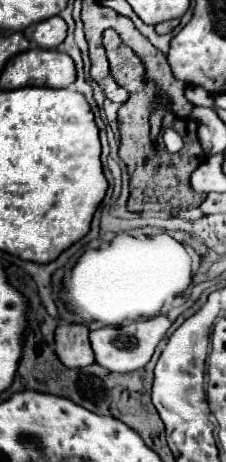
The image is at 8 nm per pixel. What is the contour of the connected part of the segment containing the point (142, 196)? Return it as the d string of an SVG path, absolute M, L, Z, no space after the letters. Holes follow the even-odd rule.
M105 30L103 34L103 46L107 50L107 60L111 74L119 86L123 86L129 92L127 102L117 110L117 122L121 132L121 146L119 146L119 158L125 160L127 172L131 176L129 180L129 204L127 208L131 212L143 212L143 210L163 210L165 214L179 214L181 210L197 208L205 194L197 194L189 186L189 174L201 164L201 156L205 154L199 140L197 140L197 124L193 120L175 118L171 112L165 112L163 128L175 128L183 136L183 148L177 154L169 152L155 152L149 136L149 116L153 112L153 84L145 82L145 66L141 58L121 42L119 34L115 30ZM153 196L155 202L153 202Z

